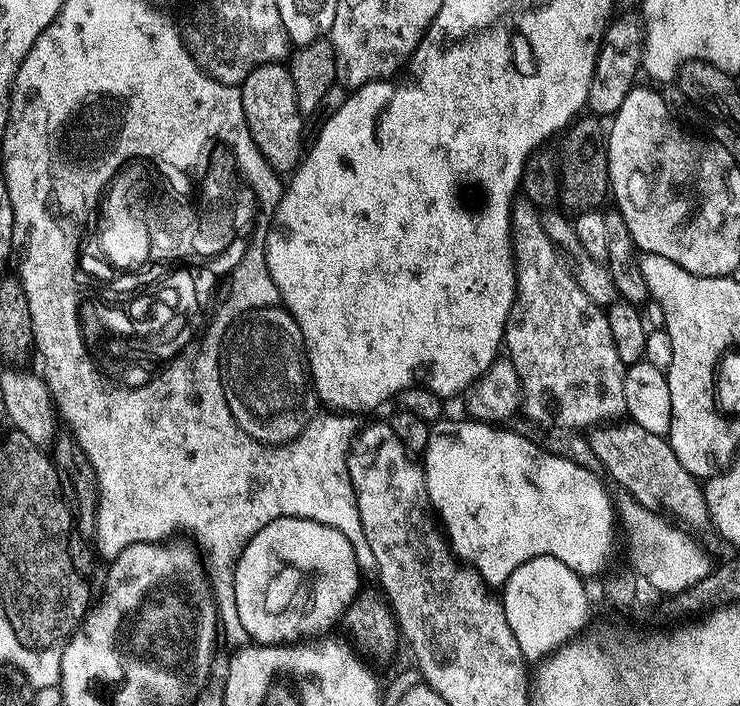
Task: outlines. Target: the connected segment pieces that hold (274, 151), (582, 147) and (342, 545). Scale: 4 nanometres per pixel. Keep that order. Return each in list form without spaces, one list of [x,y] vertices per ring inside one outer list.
[[[283,63],[263,64],[244,79],[239,90],[242,110],[246,114],[246,126],[262,158],[266,158],[266,162],[277,174],[295,172],[302,159],[305,117],[298,106],[294,82],[287,67]]]
[[[584,114],[563,133],[564,141],[560,144],[560,152],[558,151],[560,169],[558,204],[565,213],[594,212],[601,207],[600,203],[604,199],[609,199],[606,128],[599,123],[603,124],[595,115]]]
[[[283,516],[282,518],[278,518],[274,522],[270,522],[266,526],[262,526],[262,530],[258,530],[258,534],[254,534],[254,538],[250,538],[250,542],[245,546],[245,548],[241,549],[238,554],[238,559],[235,561],[235,584],[234,594],[236,595],[236,604],[237,604],[237,612],[235,614],[235,619],[238,621],[238,624],[241,624],[244,627],[245,632],[253,636],[255,643],[257,645],[263,646],[265,644],[295,644],[297,642],[308,642],[313,638],[323,637],[325,634],[323,632],[328,632],[332,627],[335,626],[336,623],[343,621],[345,619],[345,612],[349,607],[351,607],[353,601],[356,599],[358,593],[361,591],[362,585],[360,585],[360,564],[361,561],[358,559],[356,555],[356,549],[353,548],[352,543],[348,541],[346,538],[346,534],[342,534],[336,528],[331,528],[330,526],[323,524],[322,522],[314,522],[313,520],[307,520],[306,518],[298,518],[297,516]]]

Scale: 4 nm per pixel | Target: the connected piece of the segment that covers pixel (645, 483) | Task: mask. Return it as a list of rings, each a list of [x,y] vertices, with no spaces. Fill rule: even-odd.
[[[612,422],[607,426],[596,426],[587,436],[593,454],[604,463],[609,474],[628,491],[625,493],[631,499],[640,504],[657,500],[665,513],[674,512],[678,516],[685,516],[692,524],[709,523],[705,489],[700,488],[701,481],[691,476],[686,466],[682,466],[678,454],[674,454],[665,437],[650,434],[650,430],[642,430],[642,426],[631,422]]]

